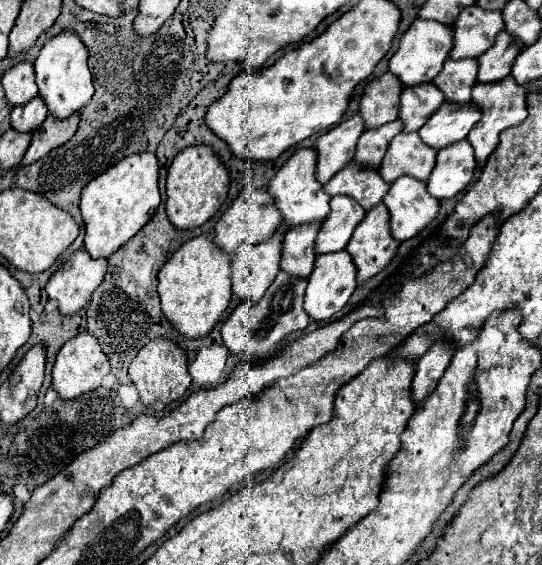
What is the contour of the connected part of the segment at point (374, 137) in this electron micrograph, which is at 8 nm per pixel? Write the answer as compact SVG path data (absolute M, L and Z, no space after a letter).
M393 120L381 128L371 128L365 130L363 136L359 138L359 146L355 152L355 162L361 162L361 166L371 166L371 168L379 168L381 160L387 152L389 142L393 140L395 134L399 134L403 130L403 122L401 120Z

